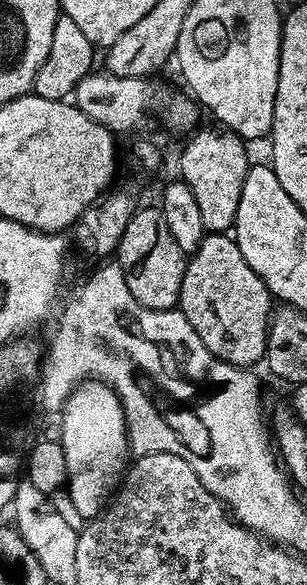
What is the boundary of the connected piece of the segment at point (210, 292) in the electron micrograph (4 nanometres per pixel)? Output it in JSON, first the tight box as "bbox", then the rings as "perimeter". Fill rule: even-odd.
{"bbox":[178,235,273,370],"perimeter":[[[204,235],[198,241],[199,249],[190,253],[187,260],[187,269],[181,278],[179,291],[178,311],[189,322],[192,332],[201,338],[201,342],[209,352],[219,360],[232,365],[240,370],[250,369],[250,364],[255,364],[267,355],[267,325],[273,311],[273,297],[265,282],[245,262],[241,250],[235,245],[234,239],[227,236]]]}

